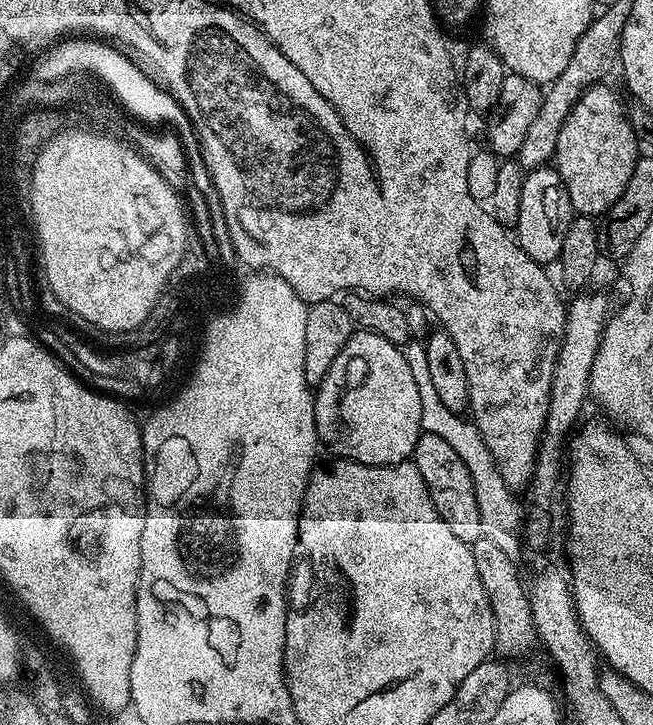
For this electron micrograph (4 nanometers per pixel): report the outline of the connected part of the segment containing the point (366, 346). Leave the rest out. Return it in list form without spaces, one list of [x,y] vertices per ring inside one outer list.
[[[356,330],[353,331],[352,336],[345,345],[342,346],[340,353],[334,358],[326,374],[321,378],[320,384],[315,385],[314,399],[312,402],[314,406],[314,422],[316,423],[316,434],[321,445],[324,444],[337,457],[353,460],[359,464],[369,464],[370,466],[386,466],[387,464],[401,464],[403,460],[411,457],[414,446],[418,442],[420,433],[422,431],[422,407],[421,399],[418,394],[417,383],[414,382],[413,372],[410,371],[409,363],[403,357],[402,347],[396,345],[394,342],[387,341],[382,338],[380,334]]]

